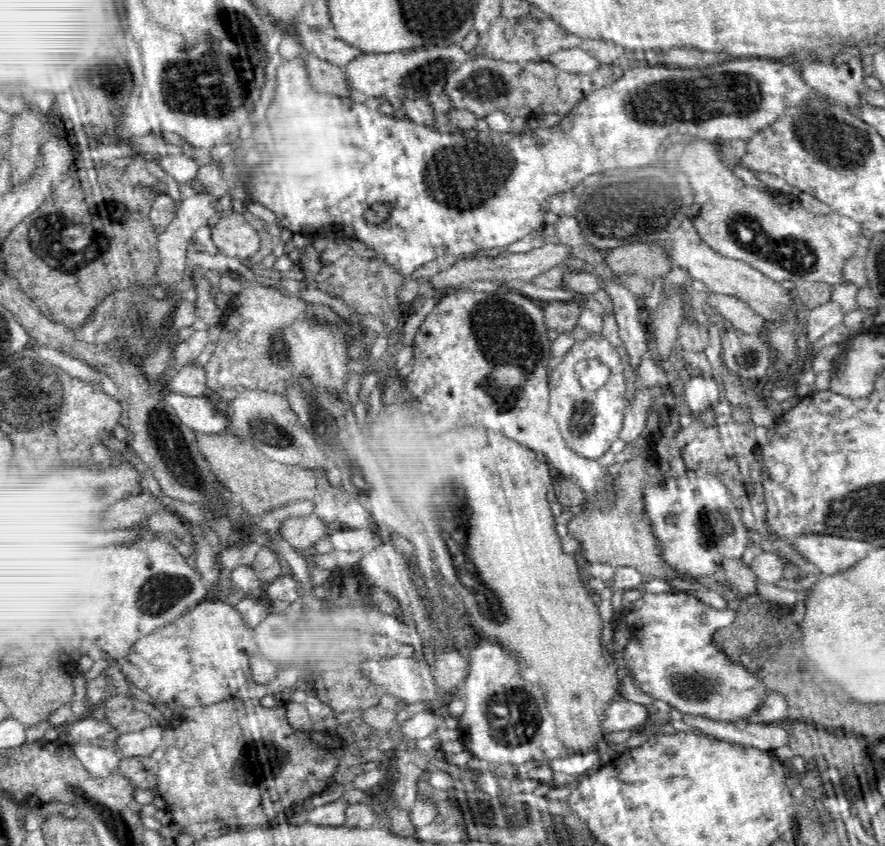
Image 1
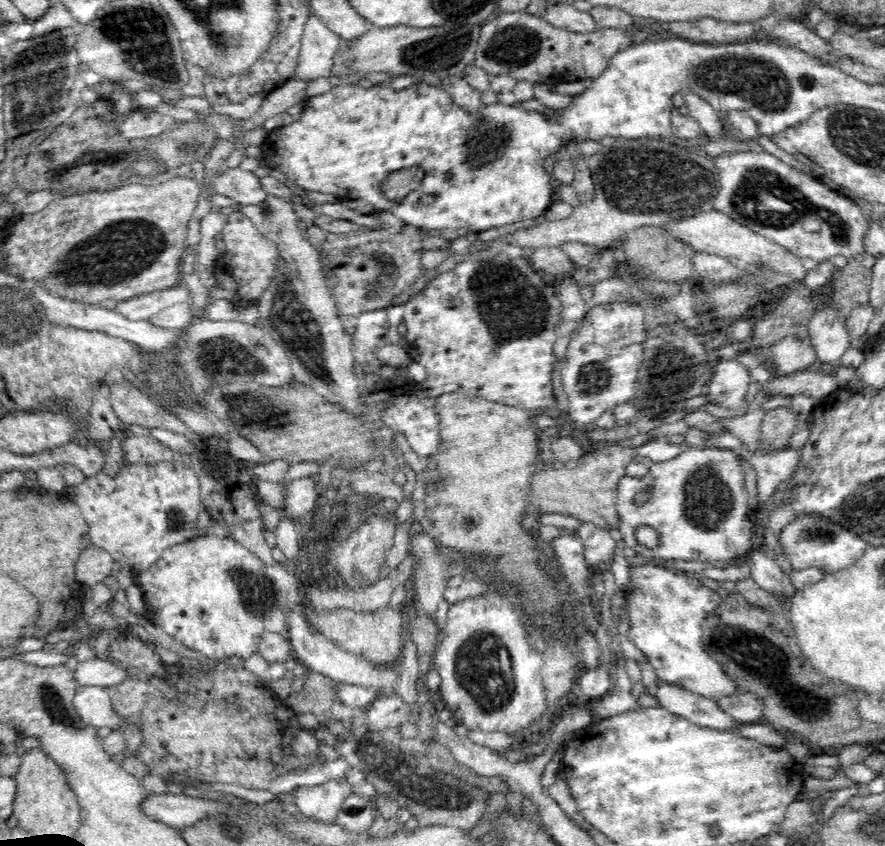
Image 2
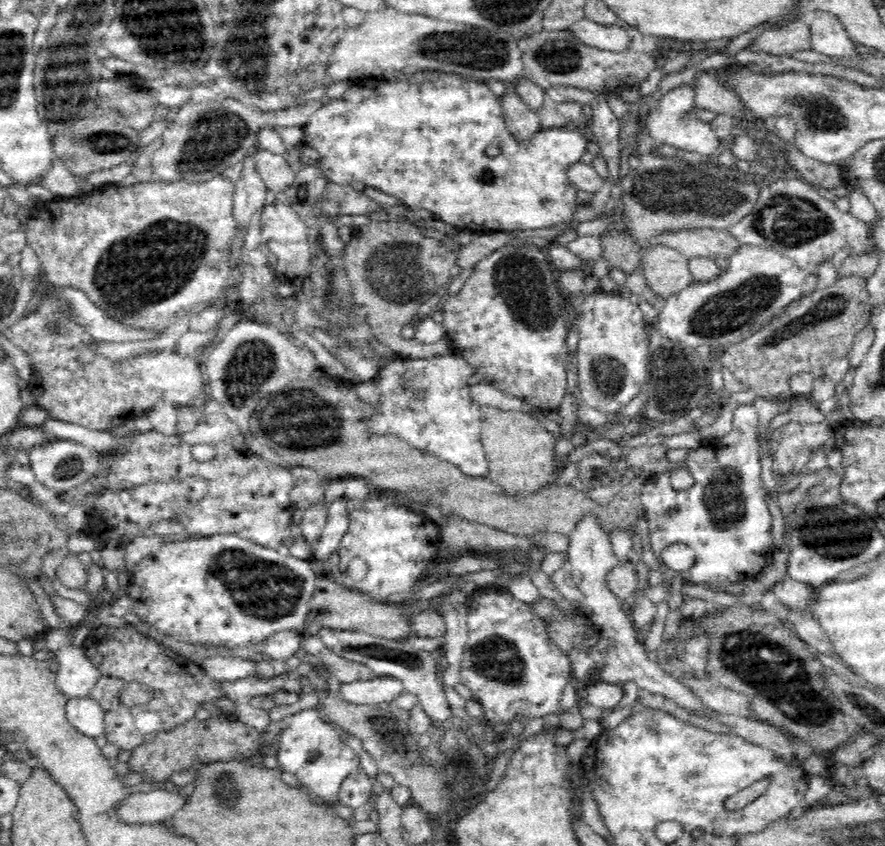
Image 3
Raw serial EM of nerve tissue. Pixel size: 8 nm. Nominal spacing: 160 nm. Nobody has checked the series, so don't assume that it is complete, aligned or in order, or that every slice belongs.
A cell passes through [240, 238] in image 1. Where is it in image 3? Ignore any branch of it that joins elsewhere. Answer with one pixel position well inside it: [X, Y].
[277, 173]

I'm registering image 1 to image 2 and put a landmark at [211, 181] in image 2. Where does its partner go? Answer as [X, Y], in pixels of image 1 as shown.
[197, 234]

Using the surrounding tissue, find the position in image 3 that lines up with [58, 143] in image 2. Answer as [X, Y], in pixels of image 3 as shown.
[98, 133]

